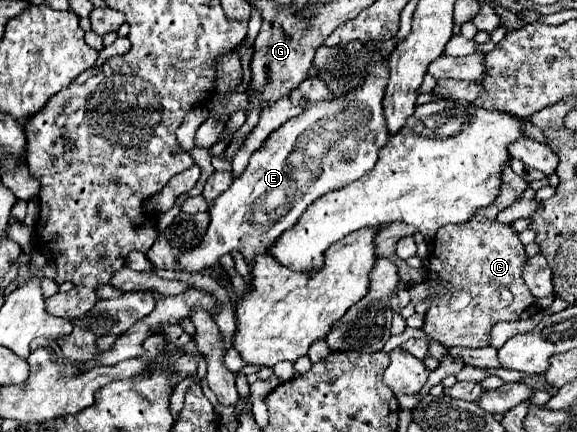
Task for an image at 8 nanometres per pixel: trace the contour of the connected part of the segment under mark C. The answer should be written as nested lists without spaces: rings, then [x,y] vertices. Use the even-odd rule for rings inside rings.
[[[475,220],[443,226],[431,242],[431,254],[427,258],[427,274],[431,280],[447,280],[443,290],[453,292],[451,296],[441,296],[425,314],[421,330],[439,340],[445,348],[485,348],[491,340],[491,328],[497,322],[519,320],[535,296],[525,286],[521,274],[527,262],[523,244],[511,226],[497,224],[495,220]]]

